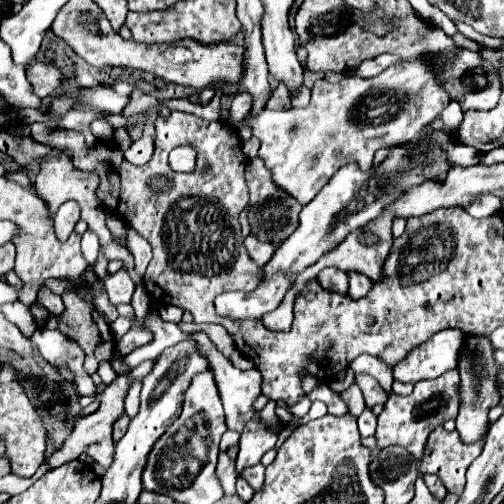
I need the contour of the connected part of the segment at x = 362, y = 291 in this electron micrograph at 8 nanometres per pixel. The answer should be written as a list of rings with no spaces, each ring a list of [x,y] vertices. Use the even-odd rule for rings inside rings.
[[[353,270],[347,272],[347,276],[349,276],[349,296],[359,298],[359,296],[365,296],[371,290],[371,280],[367,276],[353,272]]]

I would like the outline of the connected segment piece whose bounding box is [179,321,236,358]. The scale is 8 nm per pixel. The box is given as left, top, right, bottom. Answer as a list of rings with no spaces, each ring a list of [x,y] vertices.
[[[179,322],[184,332],[194,333],[204,331],[217,346],[218,350],[227,358],[235,351],[236,347],[229,333],[222,326],[216,324],[196,324],[195,322]]]

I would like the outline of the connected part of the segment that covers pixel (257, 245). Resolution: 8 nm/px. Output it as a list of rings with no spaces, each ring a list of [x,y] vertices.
[[[249,234],[245,238],[245,244],[247,244],[247,250],[251,252],[251,258],[257,262],[257,264],[267,264],[271,260],[271,256],[275,254],[275,250],[279,248],[279,244],[273,244],[271,240],[259,240],[255,234]]]

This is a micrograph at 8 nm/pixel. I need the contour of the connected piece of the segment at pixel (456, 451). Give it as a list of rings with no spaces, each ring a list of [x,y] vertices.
[[[439,426],[427,438],[423,458],[419,460],[419,472],[437,474],[445,484],[447,492],[461,496],[465,486],[465,472],[469,464],[481,454],[483,444],[485,436],[483,440],[477,440],[473,444],[465,444],[459,438],[457,430],[447,432],[443,426]]]

